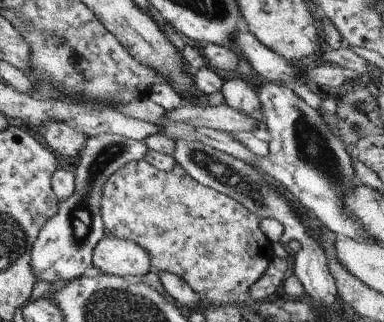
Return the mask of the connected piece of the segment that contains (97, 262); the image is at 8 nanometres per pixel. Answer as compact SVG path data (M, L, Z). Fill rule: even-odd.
M110 234L94 245L91 261L94 271L123 278L142 276L150 266L147 252L141 246Z

